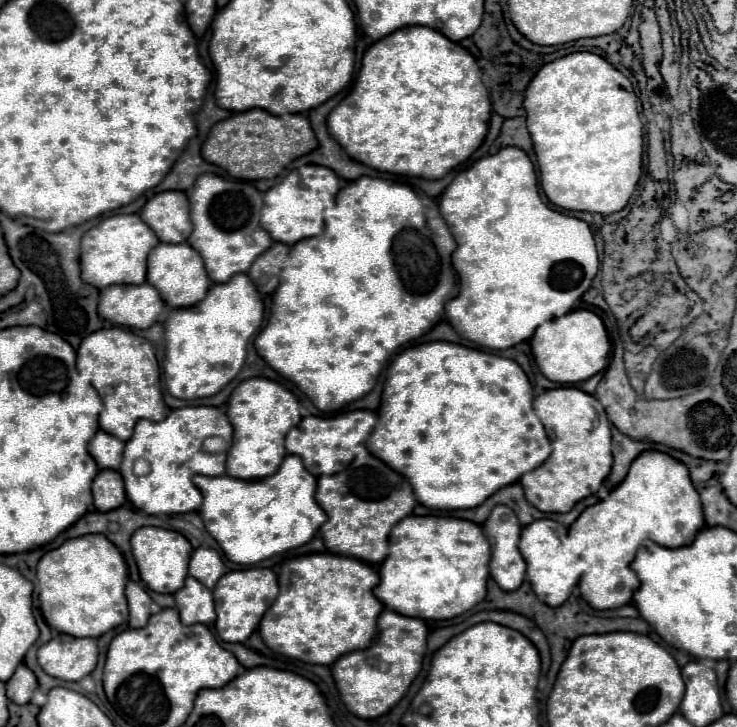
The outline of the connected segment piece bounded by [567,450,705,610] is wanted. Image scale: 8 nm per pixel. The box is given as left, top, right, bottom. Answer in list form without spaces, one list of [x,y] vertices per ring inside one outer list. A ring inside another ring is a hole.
[[[645,450],[641,452],[633,462],[625,476],[625,480],[607,496],[607,500],[601,500],[581,512],[581,516],[569,526],[569,548],[573,554],[577,554],[583,562],[583,574],[589,576],[591,588],[579,588],[583,600],[589,602],[591,608],[607,610],[607,608],[619,608],[623,604],[631,602],[633,592],[639,588],[639,578],[633,572],[631,563],[641,546],[645,546],[647,540],[677,548],[683,544],[691,544],[695,534],[703,528],[703,510],[699,502],[699,494],[695,492],[687,466],[675,458],[671,458],[665,452],[659,450]]]

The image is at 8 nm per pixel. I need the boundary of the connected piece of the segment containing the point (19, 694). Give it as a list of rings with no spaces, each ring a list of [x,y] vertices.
[[[19,664],[11,680],[7,682],[7,698],[15,704],[27,704],[35,688],[37,688],[35,674],[25,664]]]

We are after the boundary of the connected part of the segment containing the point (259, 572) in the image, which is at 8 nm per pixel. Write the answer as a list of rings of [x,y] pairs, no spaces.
[[[245,568],[223,574],[219,578],[219,584],[213,588],[217,634],[225,642],[245,642],[253,634],[253,630],[257,628],[259,620],[263,618],[265,610],[273,604],[277,594],[279,594],[279,582],[269,568]]]

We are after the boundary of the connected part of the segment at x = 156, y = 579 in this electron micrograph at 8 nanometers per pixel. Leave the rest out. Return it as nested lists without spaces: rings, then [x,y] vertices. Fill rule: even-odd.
[[[143,526],[133,532],[131,536],[131,548],[133,556],[141,574],[141,580],[153,590],[161,594],[175,594],[179,588],[183,588],[183,580],[187,576],[187,566],[191,558],[191,544],[189,540],[175,532],[175,530],[165,530],[165,528],[155,528],[155,526]]]

